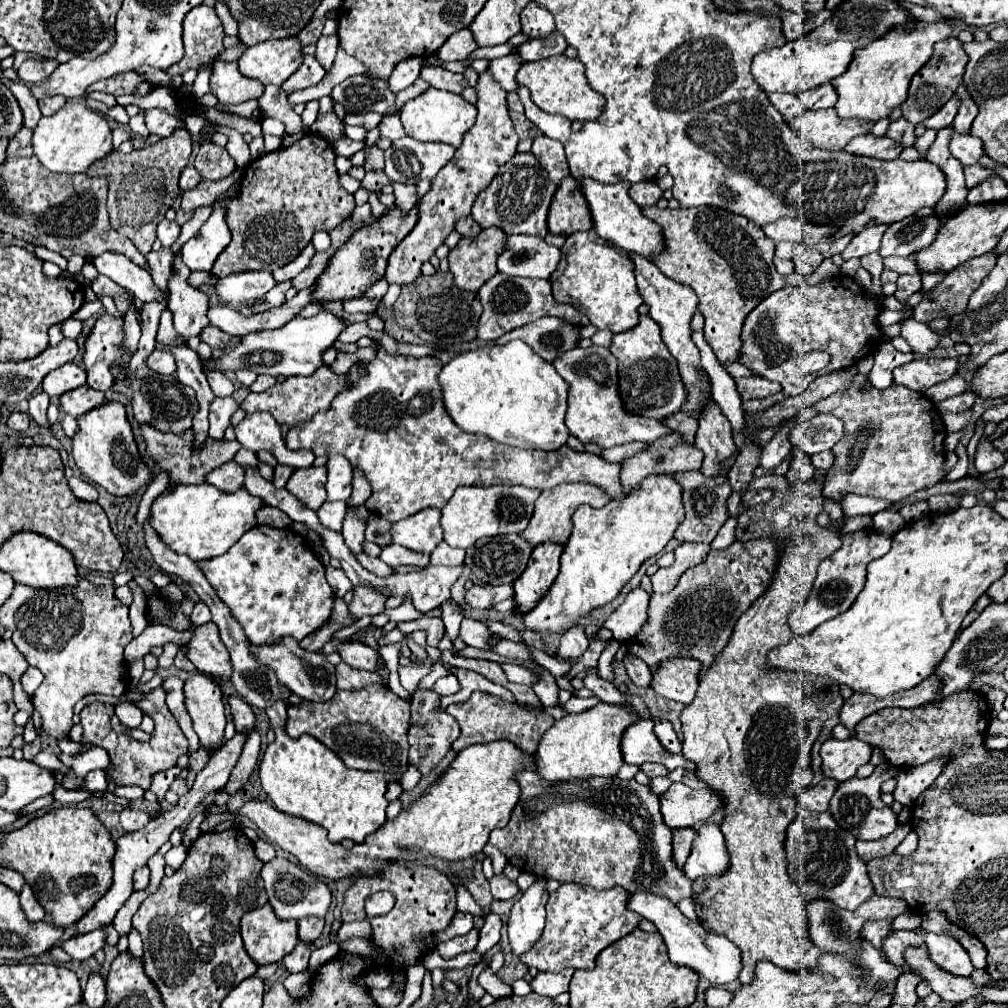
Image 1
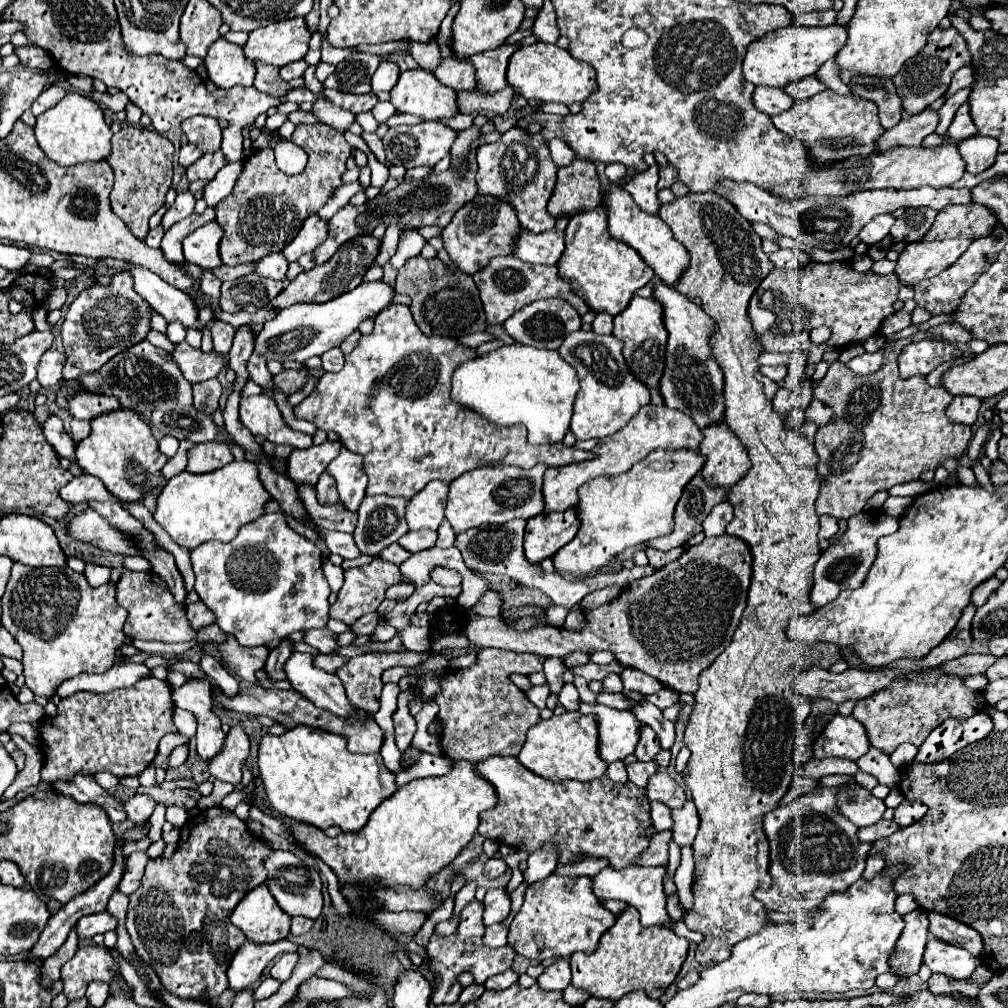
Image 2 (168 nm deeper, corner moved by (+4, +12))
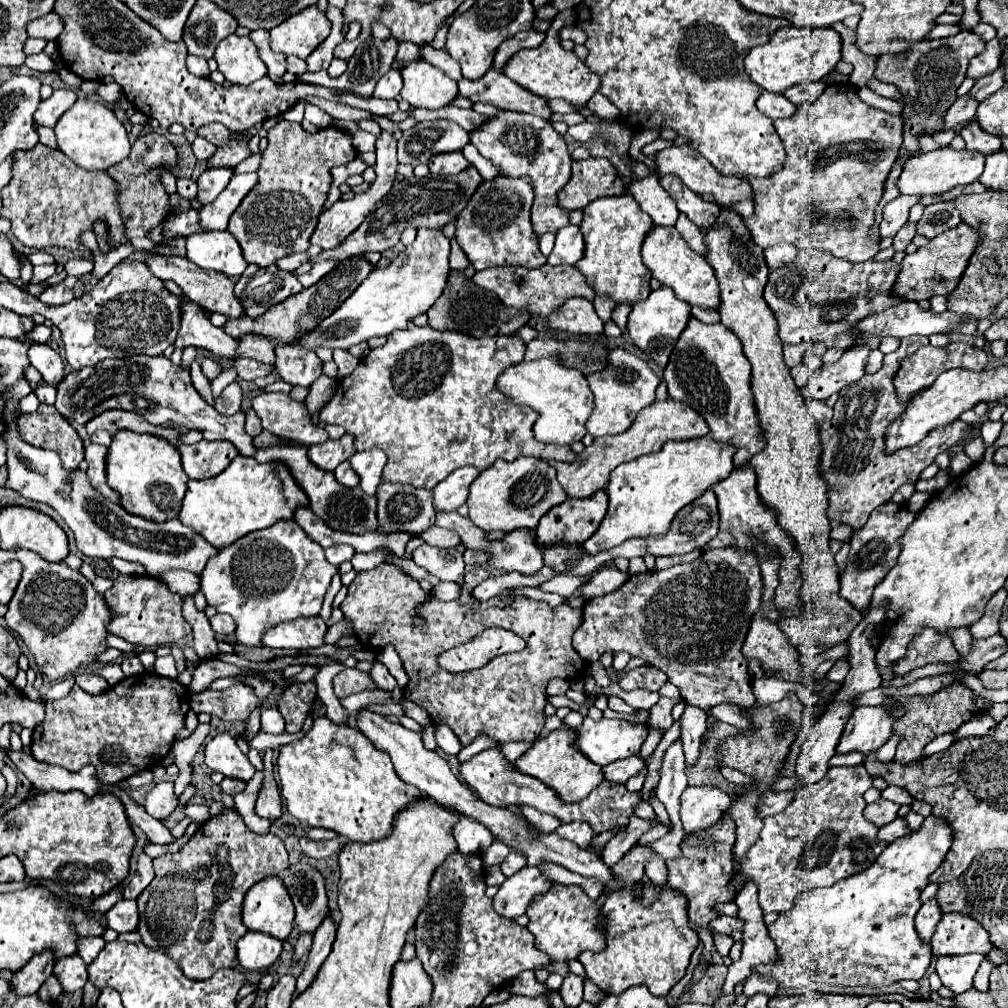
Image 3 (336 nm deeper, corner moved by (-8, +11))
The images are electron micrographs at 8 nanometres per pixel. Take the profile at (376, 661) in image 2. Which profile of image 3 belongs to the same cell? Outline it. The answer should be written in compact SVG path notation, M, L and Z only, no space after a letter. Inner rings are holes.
M347 667L343 669L335 679L333 679L333 687L335 687L335 695L339 699L353 695L353 693L361 693L361 691L371 691L377 689L375 681L371 679L371 675L367 671L361 671L357 667Z

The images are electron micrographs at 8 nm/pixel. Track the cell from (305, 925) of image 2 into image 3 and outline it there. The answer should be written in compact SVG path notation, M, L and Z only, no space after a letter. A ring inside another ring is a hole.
M303 933L301 937L299 937L299 941L295 943L295 959L299 959L299 957L303 957L303 955L307 955L309 951L311 951L311 943L313 943L313 935L309 935L309 933Z

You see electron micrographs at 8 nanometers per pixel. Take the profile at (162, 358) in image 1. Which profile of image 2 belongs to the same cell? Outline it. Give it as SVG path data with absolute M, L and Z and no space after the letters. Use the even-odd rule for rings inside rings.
M187 342L177 344L173 356L175 356L175 362L179 364L183 376L193 384L215 378L227 362L221 354L217 354L217 352L207 352L205 354L203 350L191 348Z

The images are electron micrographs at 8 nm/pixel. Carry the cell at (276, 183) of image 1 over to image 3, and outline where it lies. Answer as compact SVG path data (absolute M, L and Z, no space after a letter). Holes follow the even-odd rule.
M283 119L267 131L267 141L269 145L257 169L259 181L245 195L227 225L227 231L239 241L245 261L259 267L267 267L279 257L301 253L309 247L309 237L333 183L331 169L357 157L351 135L335 127L307 133L301 123Z

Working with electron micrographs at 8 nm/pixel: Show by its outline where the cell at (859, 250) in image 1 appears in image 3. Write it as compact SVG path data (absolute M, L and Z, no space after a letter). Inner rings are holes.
M897 197L893 201L889 201L883 209L883 221L879 225L879 233L881 237L895 237L897 231L907 223L909 217L909 209L917 203L917 197Z

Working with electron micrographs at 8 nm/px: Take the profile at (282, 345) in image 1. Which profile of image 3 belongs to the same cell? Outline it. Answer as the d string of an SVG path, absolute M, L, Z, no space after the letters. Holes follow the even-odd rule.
M419 229L413 245L405 247L395 261L385 269L375 269L355 293L335 311L323 319L303 341L295 345L315 351L317 347L327 349L349 349L371 337L389 335L395 329L405 329L407 321L425 313L441 295L449 273L449 239L443 231Z

